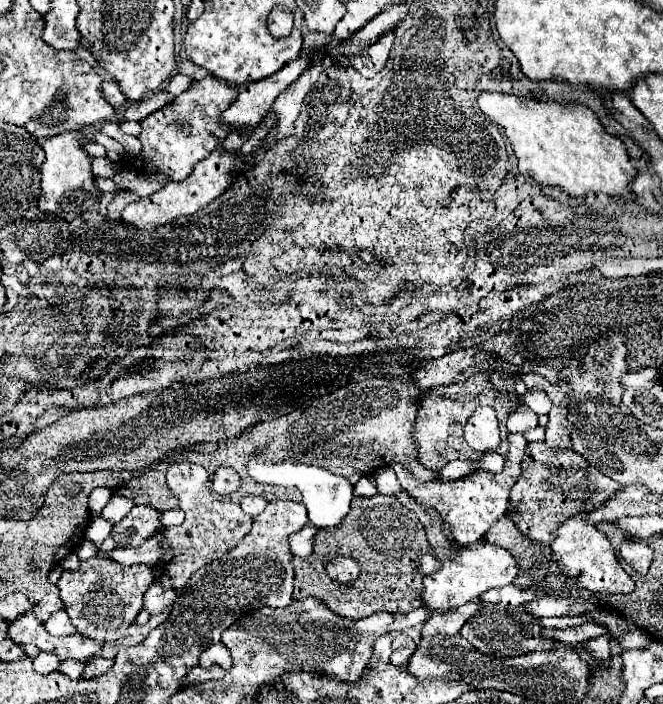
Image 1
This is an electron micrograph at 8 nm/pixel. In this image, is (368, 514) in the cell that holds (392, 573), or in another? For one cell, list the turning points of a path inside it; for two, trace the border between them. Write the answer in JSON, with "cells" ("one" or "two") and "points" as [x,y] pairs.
{"cells":"one","points":[[390,541]]}

